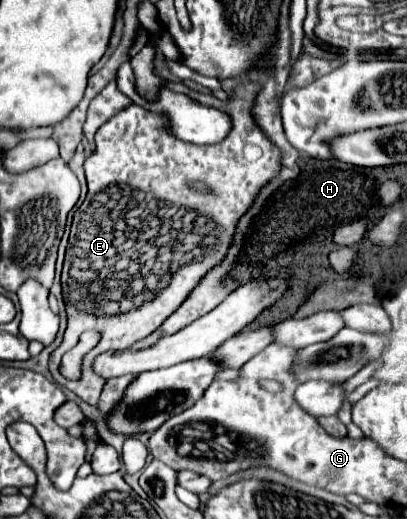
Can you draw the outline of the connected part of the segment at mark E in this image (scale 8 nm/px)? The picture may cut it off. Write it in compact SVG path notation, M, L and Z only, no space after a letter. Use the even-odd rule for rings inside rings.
M145 45L131 59L131 67L137 77L137 91L143 97L155 99L159 85L167 83L171 91L189 95L201 105L225 111L231 117L231 131L221 143L215 143L215 145L185 143L170 133L168 120L164 115L152 113L135 104L117 113L111 121L107 121L97 131L95 135L97 149L85 161L85 177L87 177L89 193L83 205L73 215L69 251L65 253L63 275L61 275L63 299L65 299L65 311L67 311L67 331L65 331L63 343L51 353L51 359L49 359L49 371L53 379L61 387L71 389L91 405L97 403L97 397L105 383L105 379L95 375L91 369L93 357L109 349L129 349L135 341L153 333L153 329L157 329L157 325L161 325L161 321L165 321L165 317L169 317L169 313L173 313L173 309L181 305L181 301L185 299L185 293L189 293L189 289L197 283L197 277L201 277L201 273L205 273L209 265L215 265L217 261L221 261L221 257L225 257L239 215L245 213L245 209L251 205L257 189L261 189L265 181L269 181L279 173L279 151L253 123L253 117L249 113L249 107L257 91L255 85L241 87L233 99L223 103L215 97L191 91L183 83L171 83L171 81L163 81L161 77L155 77L153 55L155 51ZM143 83L147 83L149 93L143 93L141 89ZM193 183L203 183L207 191L193 189ZM89 329L101 333L101 339L97 347L93 347L83 357L81 377L77 381L69 381L59 373L61 357L69 349L73 349L79 341L79 335Z

